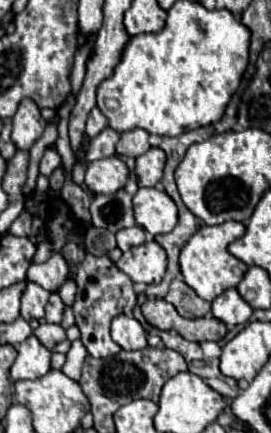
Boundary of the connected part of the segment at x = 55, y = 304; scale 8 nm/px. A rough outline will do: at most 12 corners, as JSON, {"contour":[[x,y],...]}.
{"contour":[[51,293],[45,307],[47,323],[61,323],[63,305],[59,293]]}

